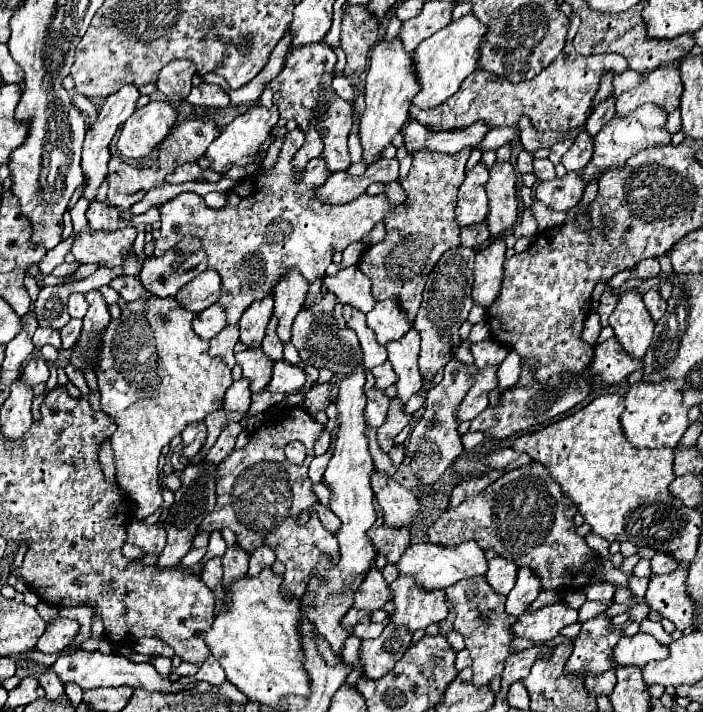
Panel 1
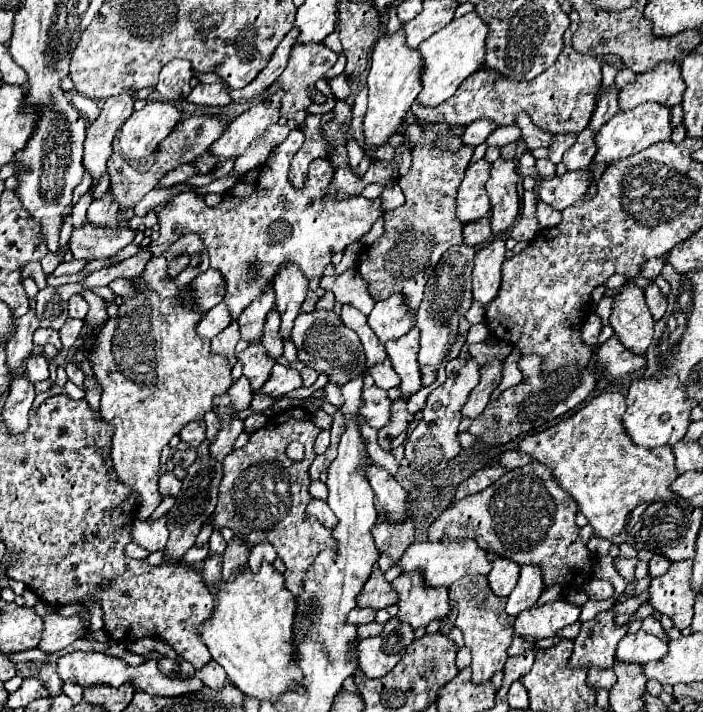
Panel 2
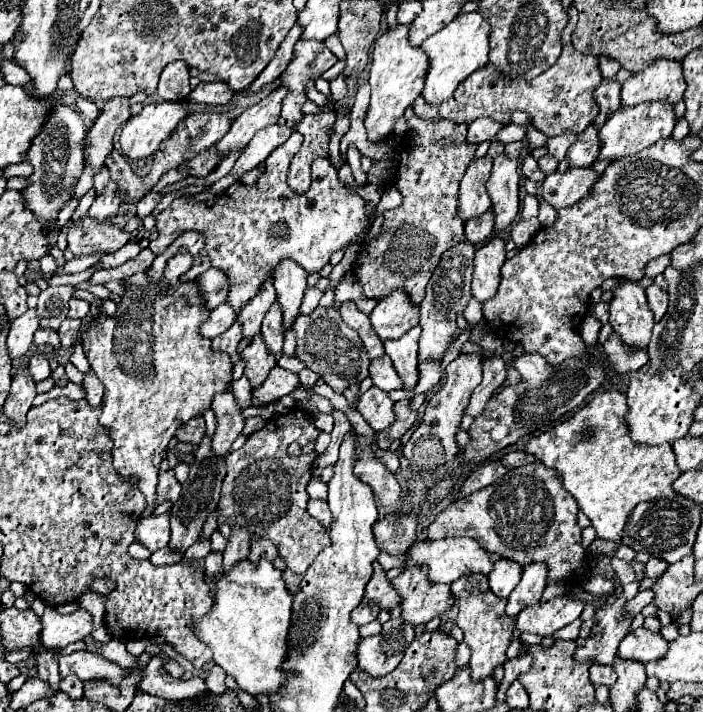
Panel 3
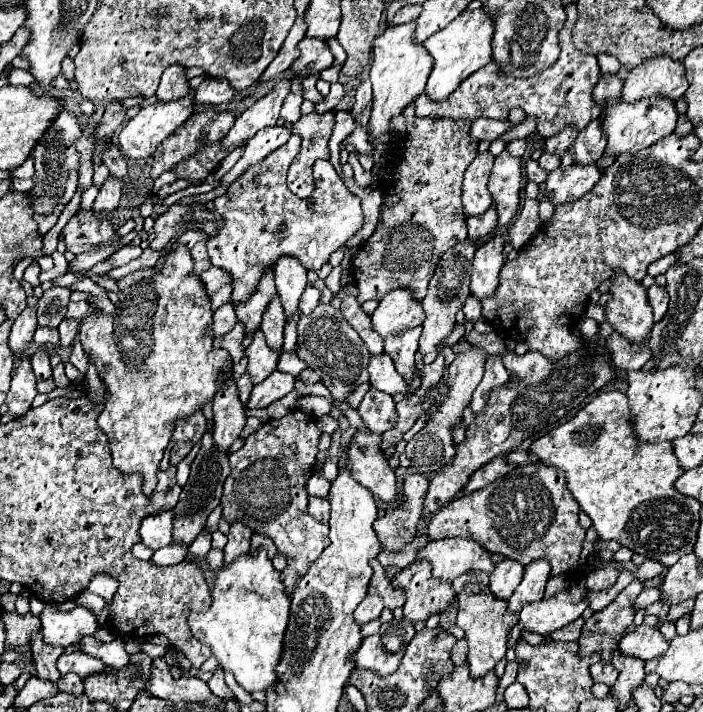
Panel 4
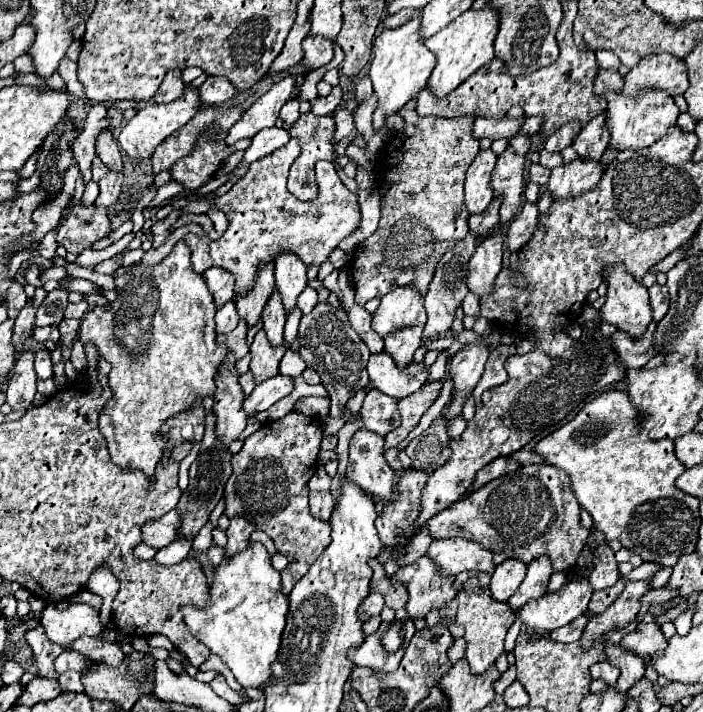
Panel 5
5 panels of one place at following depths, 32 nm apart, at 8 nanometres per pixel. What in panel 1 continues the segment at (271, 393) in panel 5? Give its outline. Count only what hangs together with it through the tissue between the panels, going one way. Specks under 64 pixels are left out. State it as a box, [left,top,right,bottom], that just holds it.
[268,360,308,392]

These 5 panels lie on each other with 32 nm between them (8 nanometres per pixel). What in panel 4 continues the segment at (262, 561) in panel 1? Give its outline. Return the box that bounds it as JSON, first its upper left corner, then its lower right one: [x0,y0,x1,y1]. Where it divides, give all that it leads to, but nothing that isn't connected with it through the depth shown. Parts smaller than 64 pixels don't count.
[252,534,278,558]

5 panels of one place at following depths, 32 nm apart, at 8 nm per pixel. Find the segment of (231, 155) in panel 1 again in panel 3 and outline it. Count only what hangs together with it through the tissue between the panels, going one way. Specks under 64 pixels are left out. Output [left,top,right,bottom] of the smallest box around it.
[214,88,286,156]

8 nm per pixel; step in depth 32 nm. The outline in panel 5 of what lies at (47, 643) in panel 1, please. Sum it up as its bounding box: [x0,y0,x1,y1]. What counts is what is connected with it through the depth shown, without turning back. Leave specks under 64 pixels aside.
[40,604,102,646]

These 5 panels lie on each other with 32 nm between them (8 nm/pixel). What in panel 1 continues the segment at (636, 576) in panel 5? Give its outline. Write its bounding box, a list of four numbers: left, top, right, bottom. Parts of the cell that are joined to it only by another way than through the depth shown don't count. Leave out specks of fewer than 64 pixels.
[652,552,678,574]

